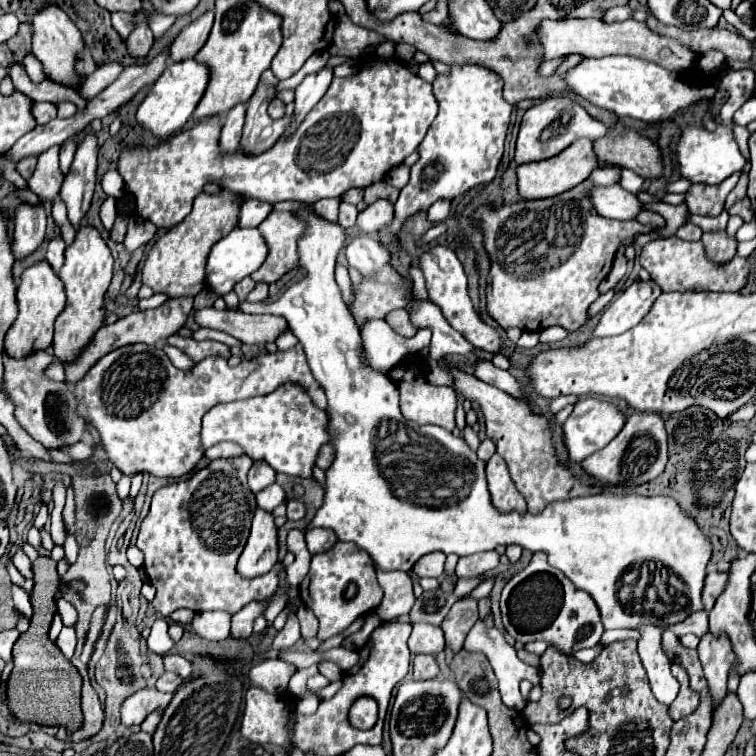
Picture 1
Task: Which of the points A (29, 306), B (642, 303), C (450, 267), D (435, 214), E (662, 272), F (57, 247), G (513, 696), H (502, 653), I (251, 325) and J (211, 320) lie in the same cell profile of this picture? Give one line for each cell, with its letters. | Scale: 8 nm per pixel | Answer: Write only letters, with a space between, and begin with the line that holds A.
A
B
C
D
E
F
G H
I J

